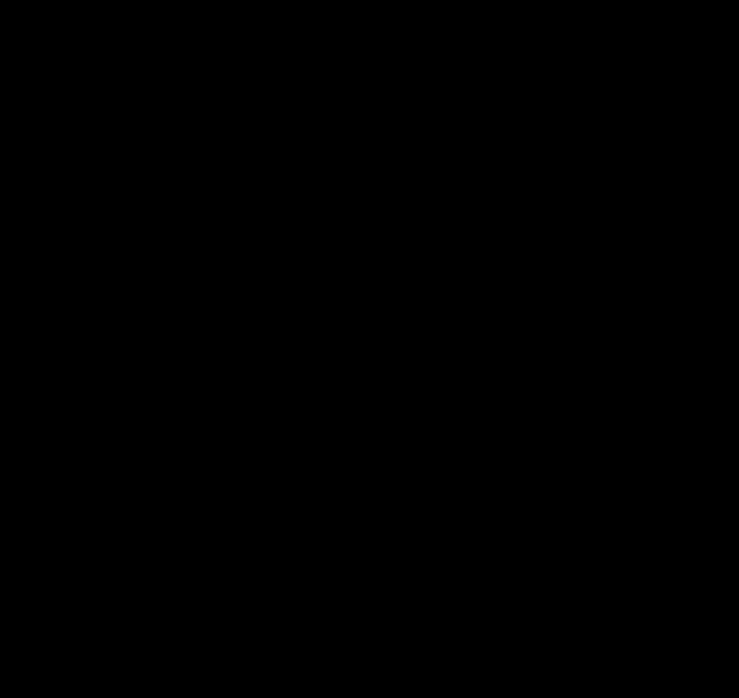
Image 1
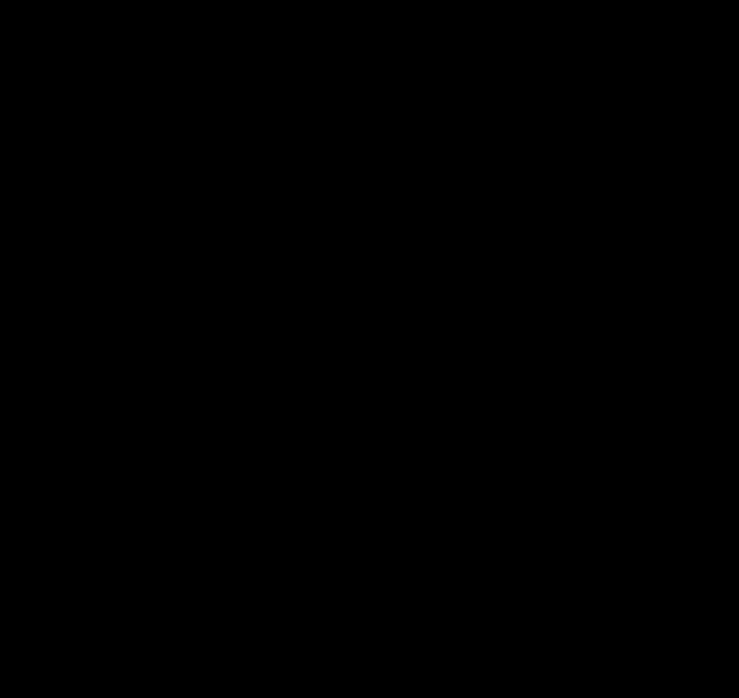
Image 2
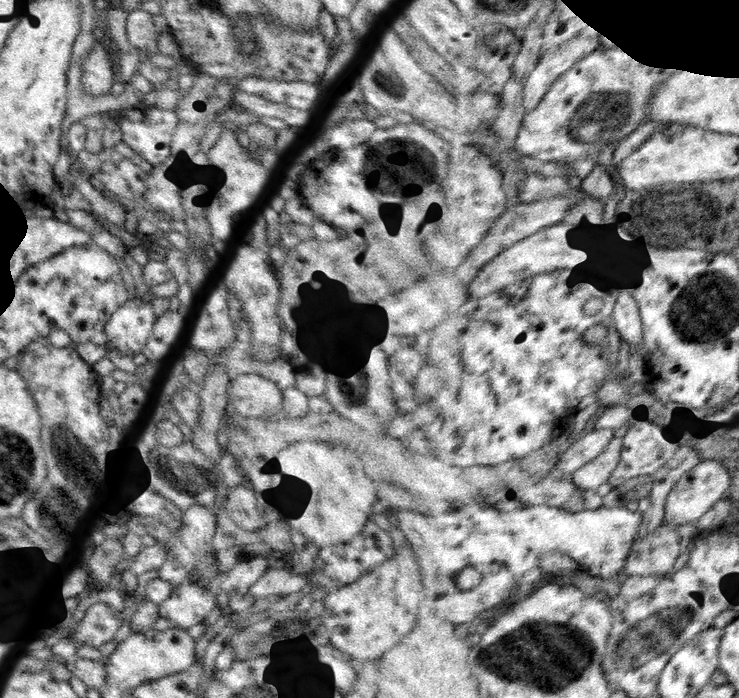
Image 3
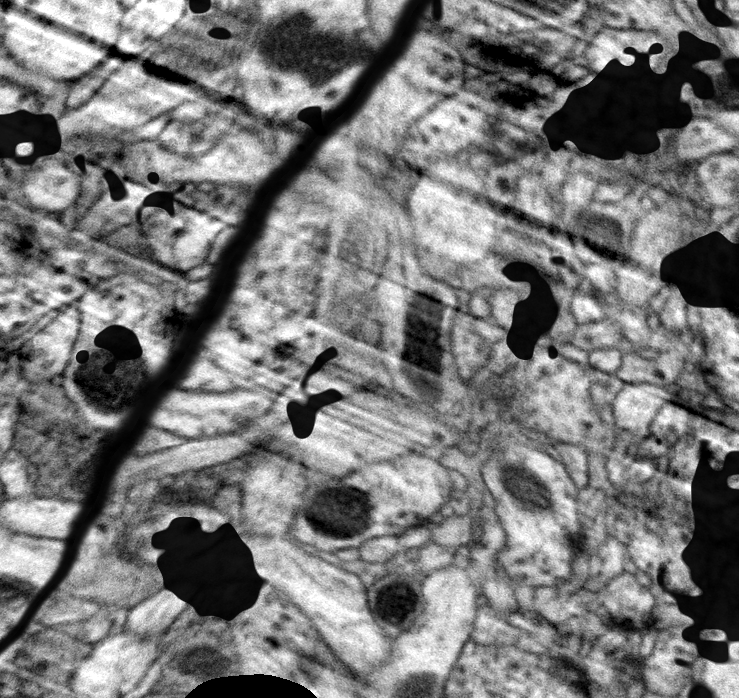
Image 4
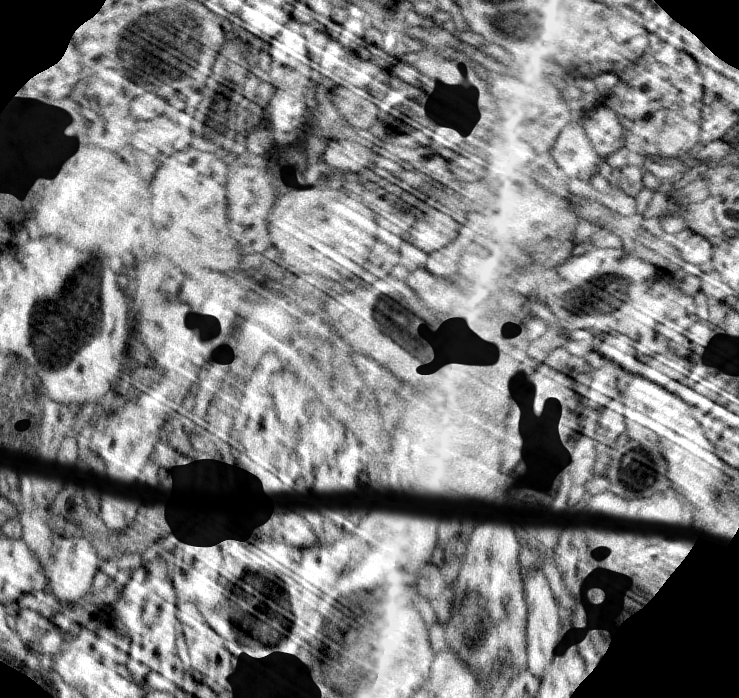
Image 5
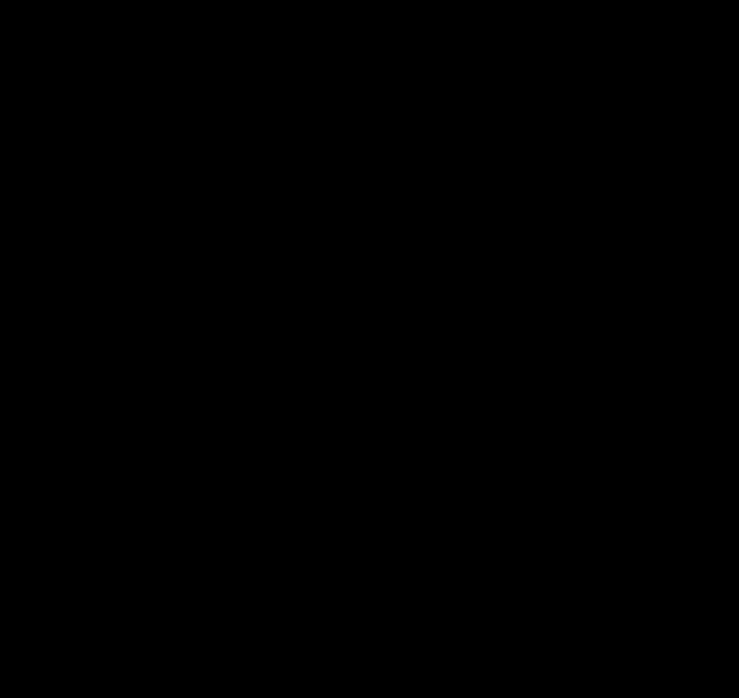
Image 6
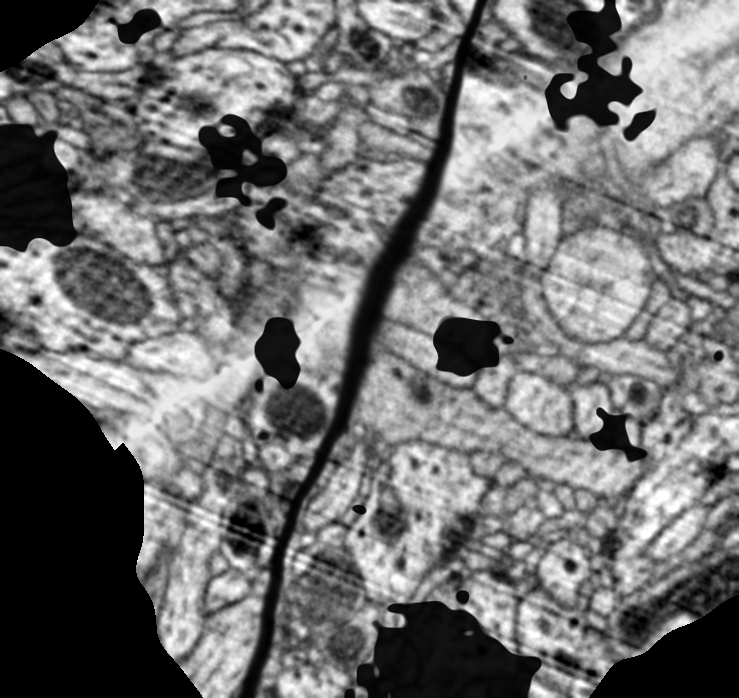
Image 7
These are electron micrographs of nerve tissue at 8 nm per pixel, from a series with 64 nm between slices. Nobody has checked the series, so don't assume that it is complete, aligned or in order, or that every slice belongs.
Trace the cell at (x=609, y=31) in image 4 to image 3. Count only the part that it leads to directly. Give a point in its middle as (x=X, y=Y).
(x=151, y=655)

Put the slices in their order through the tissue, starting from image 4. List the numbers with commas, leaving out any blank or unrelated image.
4, 5, 3, 7

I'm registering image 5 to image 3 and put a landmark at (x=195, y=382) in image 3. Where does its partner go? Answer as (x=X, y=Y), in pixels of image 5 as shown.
(x=475, y=186)

